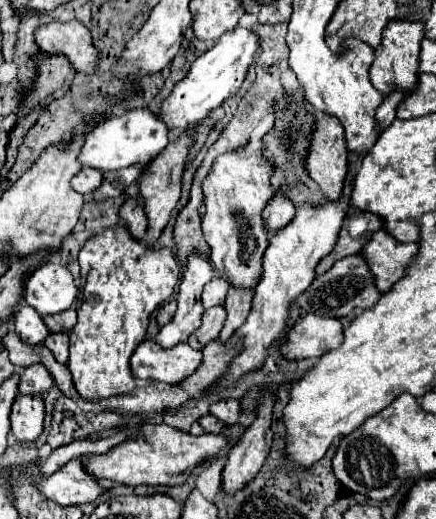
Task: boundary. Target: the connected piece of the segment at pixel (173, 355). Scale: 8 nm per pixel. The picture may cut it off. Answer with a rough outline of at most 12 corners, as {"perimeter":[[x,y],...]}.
{"perimeter":[[155,340],[143,350],[159,352],[145,364],[141,350],[131,356],[135,378],[177,384],[203,362],[199,350],[177,344],[161,350]]}

